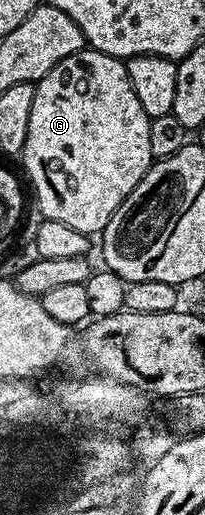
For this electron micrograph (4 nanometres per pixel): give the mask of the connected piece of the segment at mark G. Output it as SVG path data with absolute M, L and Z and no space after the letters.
M86 49L63 57L51 73L37 80L35 101L31 101L31 121L27 125L27 141L23 152L25 171L37 194L37 207L44 218L63 221L71 229L90 237L104 231L107 221L119 205L139 185L139 181L155 160L151 153L149 118L131 89L124 62L102 51Z

